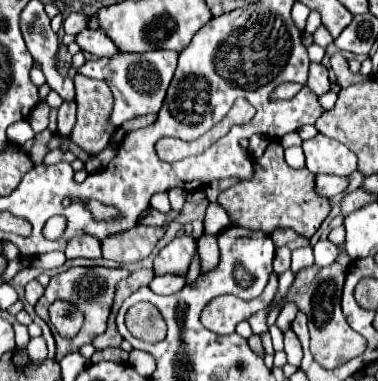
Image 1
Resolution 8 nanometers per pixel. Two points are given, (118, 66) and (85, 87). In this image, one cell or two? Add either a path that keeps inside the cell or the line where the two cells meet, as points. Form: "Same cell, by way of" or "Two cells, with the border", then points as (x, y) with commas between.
Two cells, with the border (79, 73), (108, 84), (113, 94), (113, 112), (112, 115), (109, 115), (109, 119), (113, 127), (117, 127)

